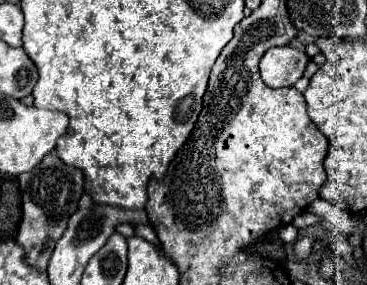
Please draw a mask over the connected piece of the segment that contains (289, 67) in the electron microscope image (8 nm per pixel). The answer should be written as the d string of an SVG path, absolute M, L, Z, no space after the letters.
M292 46L270 48L260 60L262 80L274 88L294 86L302 78L308 60L310 58L302 50L296 50Z

